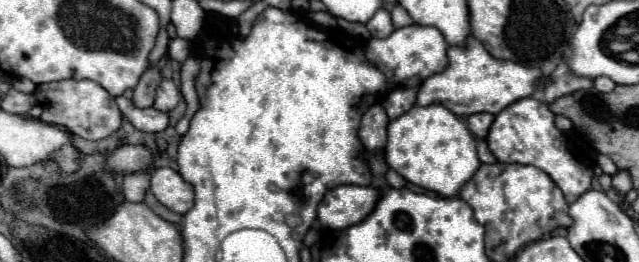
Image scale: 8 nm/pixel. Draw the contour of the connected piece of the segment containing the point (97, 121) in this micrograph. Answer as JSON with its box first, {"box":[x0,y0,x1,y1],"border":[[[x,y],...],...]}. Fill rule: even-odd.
{"box":[34,79,122,139],"border":[[[66,79],[66,81],[54,81],[54,83],[42,83],[36,87],[34,91],[36,101],[42,107],[42,121],[46,123],[56,123],[56,125],[64,125],[68,127],[70,133],[82,137],[82,139],[104,139],[112,133],[116,133],[122,125],[122,113],[114,101],[112,95],[106,93],[106,89],[102,89],[98,83],[94,81],[74,81],[74,79]]]}

